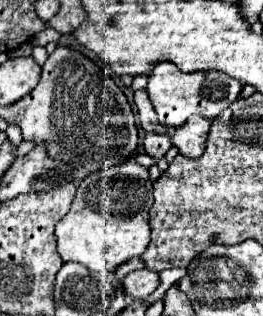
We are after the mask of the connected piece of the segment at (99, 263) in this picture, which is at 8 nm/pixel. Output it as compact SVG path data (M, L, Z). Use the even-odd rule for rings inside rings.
M78 188L70 212L56 224L58 254L62 256L64 262L84 264L92 272L114 272L118 264L140 256L150 244L150 216L148 216L150 206L152 204L142 204L138 212L98 212L98 208L90 208L90 204L86 204L86 188Z

